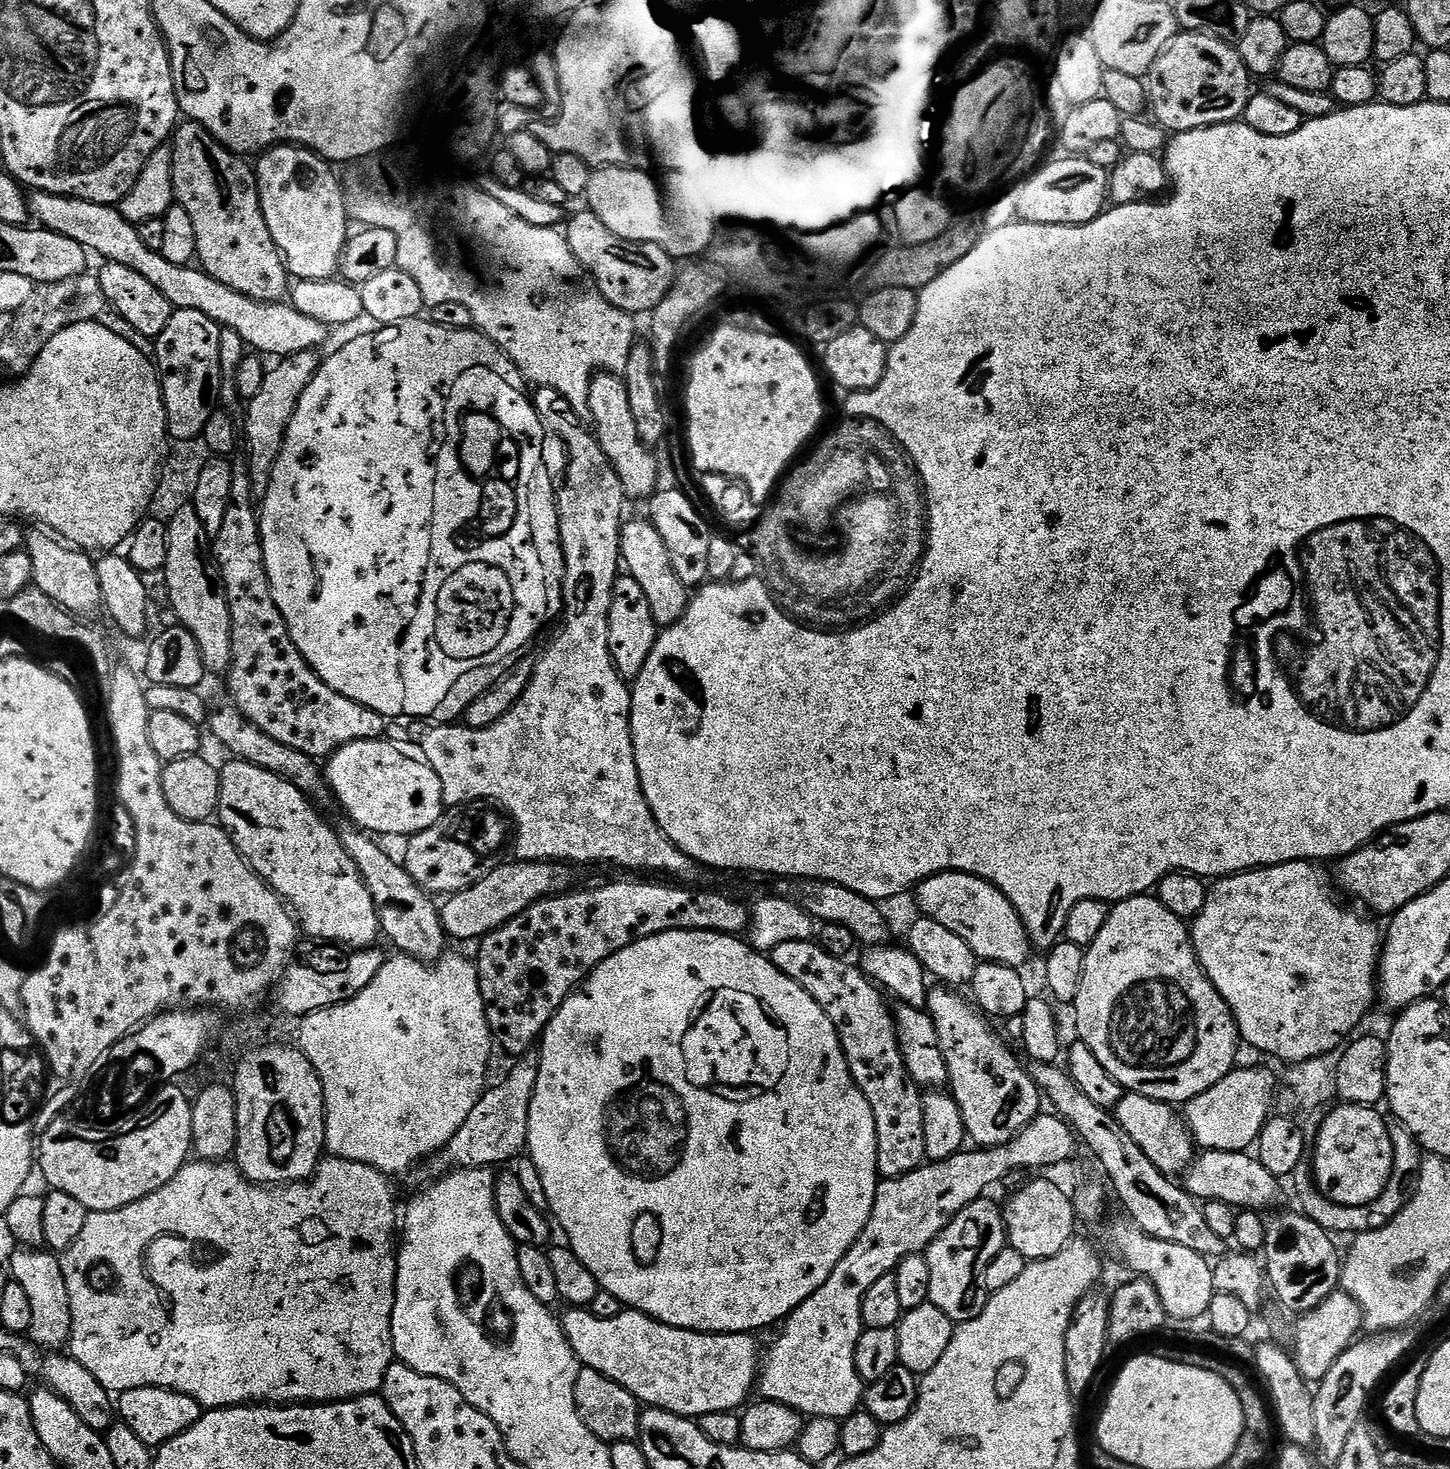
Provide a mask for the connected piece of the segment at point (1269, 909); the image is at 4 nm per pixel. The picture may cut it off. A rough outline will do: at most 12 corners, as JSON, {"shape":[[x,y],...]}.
{"shape":[[1319,863],[1217,879],[1190,924],[1241,1041],[1337,1051],[1379,928]]}

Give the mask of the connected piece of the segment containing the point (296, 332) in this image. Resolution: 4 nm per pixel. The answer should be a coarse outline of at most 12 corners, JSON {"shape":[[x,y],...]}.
{"shape":[[33,191],[31,219],[138,270],[173,309],[199,310],[249,349],[323,349],[325,324],[166,262],[111,204]]}

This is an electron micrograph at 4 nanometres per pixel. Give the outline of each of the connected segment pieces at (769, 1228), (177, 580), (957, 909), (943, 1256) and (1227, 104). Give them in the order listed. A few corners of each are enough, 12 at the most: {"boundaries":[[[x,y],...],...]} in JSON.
{"boundaries":[[[670,930],[538,1044],[527,1155],[625,1309],[779,1325],[874,1110],[763,952]],[[190,506],[168,525],[162,584],[205,673],[232,661],[230,606]],[[965,872],[916,885],[919,915],[977,961],[1020,970],[1034,955],[1002,890]],[[975,1200],[926,1250],[928,1303],[956,1326],[988,1305],[1006,1247],[999,1203]],[[1185,35],[1159,76],[1172,134],[1239,121],[1254,77],[1229,41]]]}

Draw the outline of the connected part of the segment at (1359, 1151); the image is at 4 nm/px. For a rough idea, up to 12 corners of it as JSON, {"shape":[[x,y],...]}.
{"shape":[[1341,1103],[1310,1152],[1316,1187],[1362,1207],[1390,1182],[1383,1115]]}

